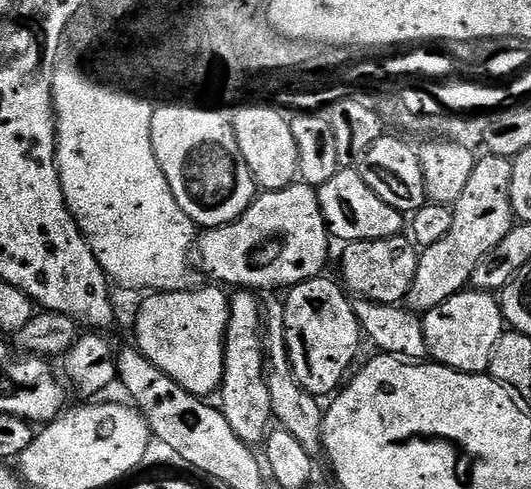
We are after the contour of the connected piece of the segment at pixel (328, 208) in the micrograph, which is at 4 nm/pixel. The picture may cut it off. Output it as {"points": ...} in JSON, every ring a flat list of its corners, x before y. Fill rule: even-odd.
{"points":[[342,169,337,171,335,177,331,177,331,181,327,181,327,185,319,188,317,196,329,226,330,236,334,240,342,239,342,244,395,239,404,232,401,231,404,227,406,230,406,216,399,209,387,205,387,201,383,201,383,197,379,197,379,193,375,193,375,189,371,189,371,185,367,185,367,181,363,181,360,170]]}

